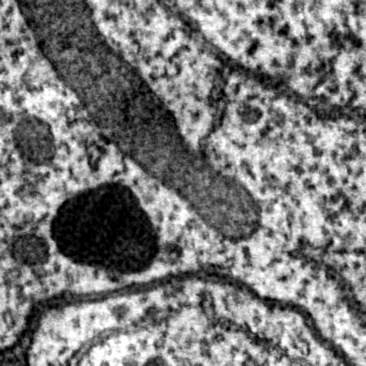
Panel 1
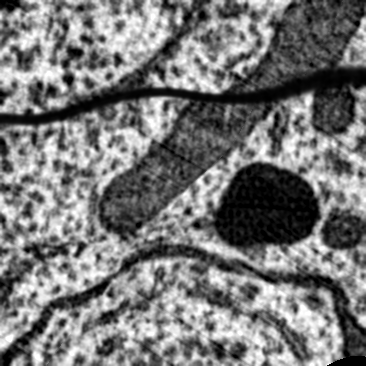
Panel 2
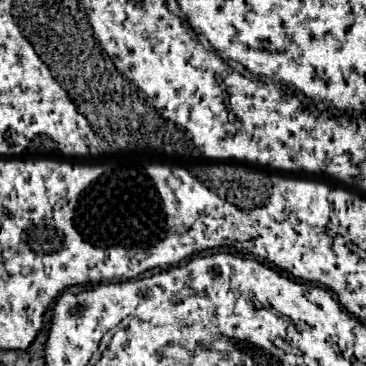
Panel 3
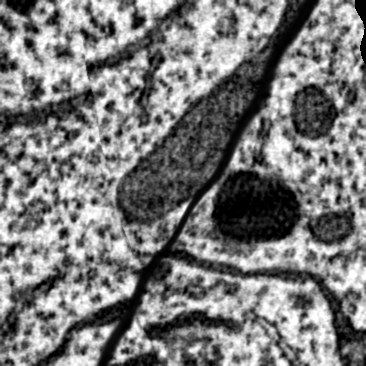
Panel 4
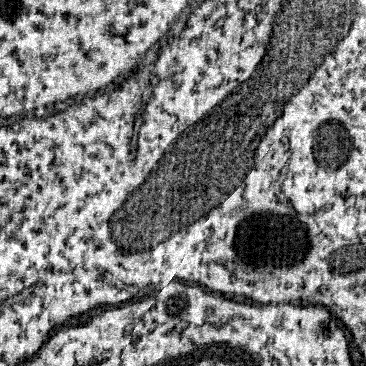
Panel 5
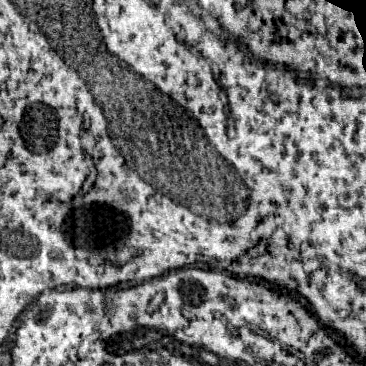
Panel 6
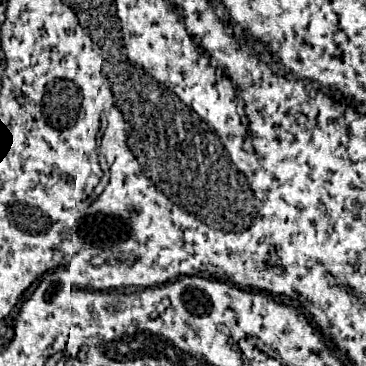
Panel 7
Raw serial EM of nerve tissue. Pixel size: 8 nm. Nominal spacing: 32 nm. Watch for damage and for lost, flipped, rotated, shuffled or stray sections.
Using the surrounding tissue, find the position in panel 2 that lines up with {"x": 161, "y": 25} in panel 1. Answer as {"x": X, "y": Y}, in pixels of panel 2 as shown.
{"x": 201, "y": 48}

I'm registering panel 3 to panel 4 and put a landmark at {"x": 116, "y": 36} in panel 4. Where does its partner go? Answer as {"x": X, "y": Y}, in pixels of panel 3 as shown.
{"x": 256, "y": 52}

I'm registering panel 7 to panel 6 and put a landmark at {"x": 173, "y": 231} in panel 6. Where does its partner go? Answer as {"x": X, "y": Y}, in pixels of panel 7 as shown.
{"x": 181, "y": 240}

